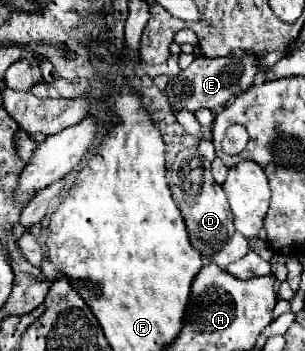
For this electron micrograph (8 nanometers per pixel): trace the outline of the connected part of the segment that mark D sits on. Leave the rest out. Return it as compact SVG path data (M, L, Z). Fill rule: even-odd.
M183 148L175 156L171 170L169 170L171 194L173 194L177 208L183 214L183 222L187 226L187 234L189 234L193 248L197 248L203 256L215 254L235 232L227 194L219 184L213 190L209 190L211 182L215 182L211 176L211 162L207 158L203 158L197 152L197 148Z

